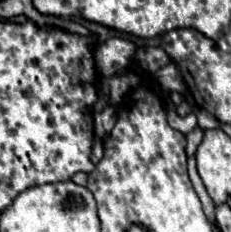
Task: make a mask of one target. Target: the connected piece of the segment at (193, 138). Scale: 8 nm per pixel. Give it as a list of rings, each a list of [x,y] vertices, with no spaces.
[[[199,127],[193,129],[193,131],[187,135],[187,153],[189,153],[189,155],[195,153],[195,149],[197,149],[199,143],[201,143],[201,139],[203,139],[203,131],[201,131]]]

